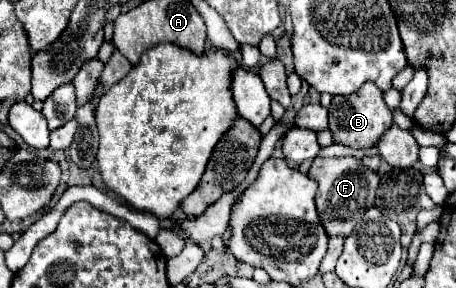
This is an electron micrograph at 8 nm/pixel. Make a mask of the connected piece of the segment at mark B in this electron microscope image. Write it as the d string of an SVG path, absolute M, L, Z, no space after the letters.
M367 81L359 91L351 93L351 97L333 97L329 105L329 129L335 135L335 143L349 145L353 149L369 149L379 137L393 125L393 113L383 101L383 91Z

